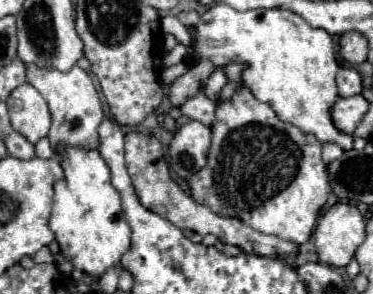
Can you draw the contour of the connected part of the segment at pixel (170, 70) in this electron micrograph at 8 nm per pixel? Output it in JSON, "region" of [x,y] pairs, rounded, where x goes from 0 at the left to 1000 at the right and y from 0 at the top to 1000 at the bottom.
{"region":[[[477,214],[477,221],[445,228],[445,235],[434,241],[434,282],[461,282],[461,276],[477,269],[483,255],[493,255],[493,241],[504,241],[504,221],[499,221],[499,214]]]}

